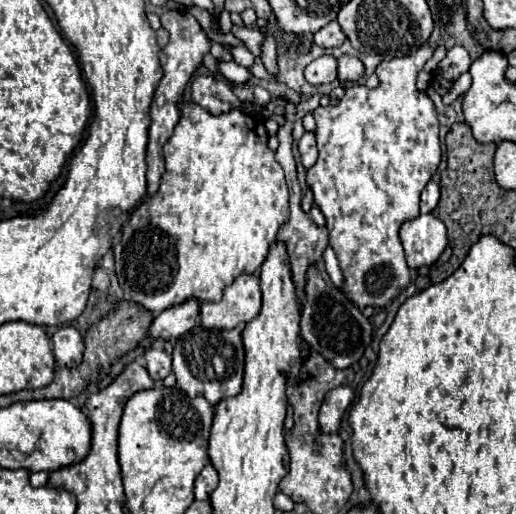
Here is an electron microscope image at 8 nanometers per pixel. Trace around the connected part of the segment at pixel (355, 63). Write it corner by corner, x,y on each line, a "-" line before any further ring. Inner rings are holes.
341,56
339,58
339,80
341,82
355,82
365,74
365,66
355,56

